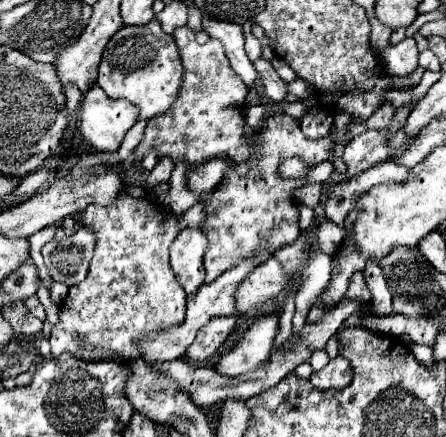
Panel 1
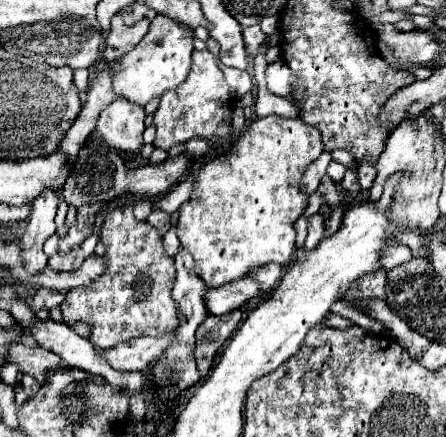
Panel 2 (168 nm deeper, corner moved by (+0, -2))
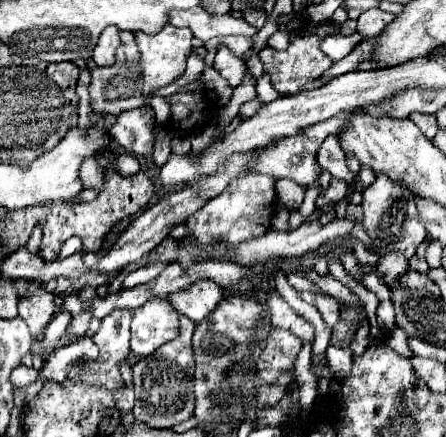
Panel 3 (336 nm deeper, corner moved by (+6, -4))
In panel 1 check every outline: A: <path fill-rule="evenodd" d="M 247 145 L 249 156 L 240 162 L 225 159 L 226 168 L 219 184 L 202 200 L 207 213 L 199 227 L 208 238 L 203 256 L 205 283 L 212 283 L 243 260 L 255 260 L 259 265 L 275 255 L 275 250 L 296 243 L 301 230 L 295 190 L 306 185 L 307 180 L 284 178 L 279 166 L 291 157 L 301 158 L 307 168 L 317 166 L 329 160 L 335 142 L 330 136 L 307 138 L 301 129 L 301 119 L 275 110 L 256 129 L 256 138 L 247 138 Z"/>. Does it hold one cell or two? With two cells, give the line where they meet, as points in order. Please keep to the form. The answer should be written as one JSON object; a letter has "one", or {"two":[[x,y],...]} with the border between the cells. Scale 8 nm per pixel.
{"A":"one"}

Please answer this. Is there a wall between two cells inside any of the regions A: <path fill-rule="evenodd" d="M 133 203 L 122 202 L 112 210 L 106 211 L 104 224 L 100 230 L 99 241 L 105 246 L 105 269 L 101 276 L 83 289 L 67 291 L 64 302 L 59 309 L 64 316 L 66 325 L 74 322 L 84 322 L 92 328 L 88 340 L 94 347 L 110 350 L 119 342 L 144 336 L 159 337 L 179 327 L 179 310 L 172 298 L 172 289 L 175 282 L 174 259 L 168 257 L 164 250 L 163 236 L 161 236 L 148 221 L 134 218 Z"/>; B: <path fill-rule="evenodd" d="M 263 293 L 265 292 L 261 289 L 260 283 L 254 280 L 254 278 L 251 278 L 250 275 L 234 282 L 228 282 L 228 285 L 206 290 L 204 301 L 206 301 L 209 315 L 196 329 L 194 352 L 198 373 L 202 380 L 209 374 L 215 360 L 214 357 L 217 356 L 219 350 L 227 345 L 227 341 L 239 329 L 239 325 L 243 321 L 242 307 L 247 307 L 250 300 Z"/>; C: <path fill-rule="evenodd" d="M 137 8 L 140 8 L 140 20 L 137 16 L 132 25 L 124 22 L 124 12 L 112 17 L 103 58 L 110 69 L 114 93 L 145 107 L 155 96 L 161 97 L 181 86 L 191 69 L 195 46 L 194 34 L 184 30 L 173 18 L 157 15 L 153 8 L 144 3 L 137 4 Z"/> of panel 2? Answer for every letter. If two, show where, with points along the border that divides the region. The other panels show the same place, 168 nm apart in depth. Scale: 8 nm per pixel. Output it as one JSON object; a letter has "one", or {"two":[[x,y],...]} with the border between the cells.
{"A":"one","B":{"two":[[240,309],[234,309],[230,313],[223,315],[209,314]]},"C":{"two":[[157,15],[149,23],[147,32],[138,42],[119,57],[107,63]]}}

